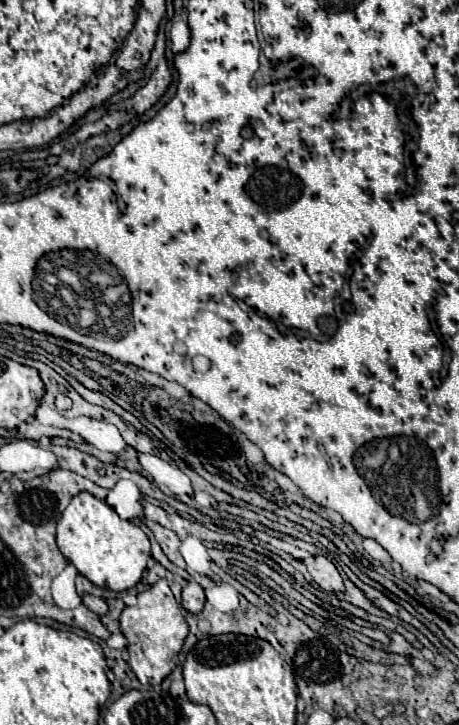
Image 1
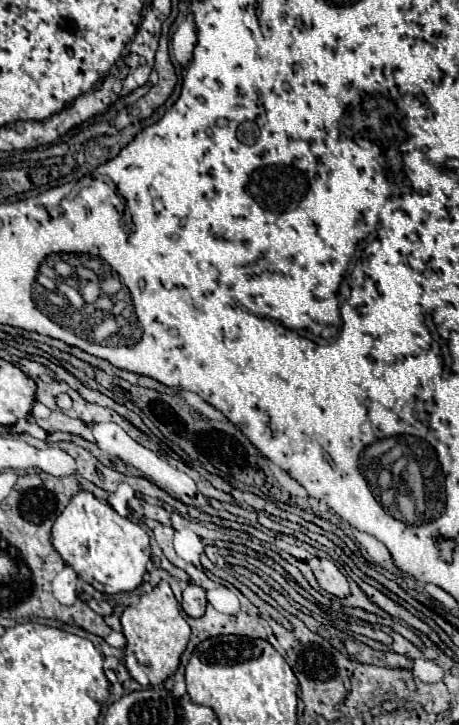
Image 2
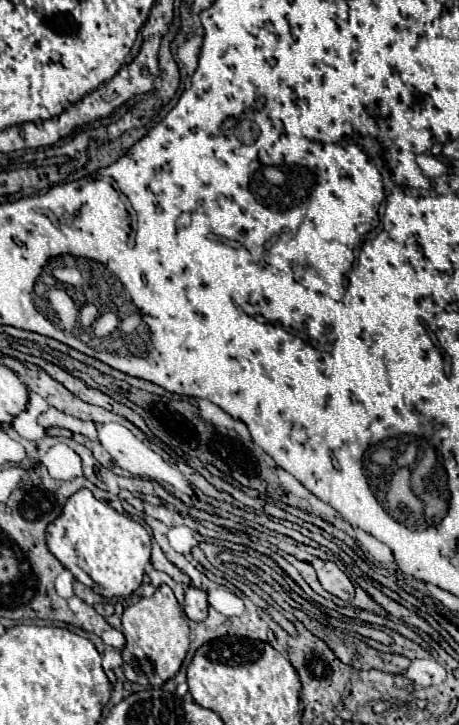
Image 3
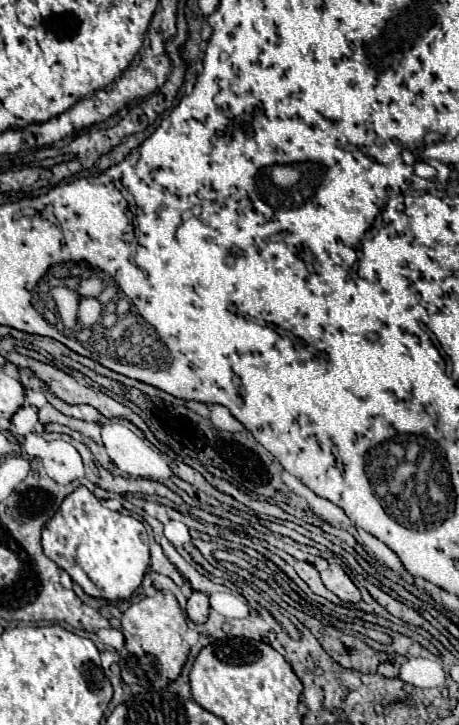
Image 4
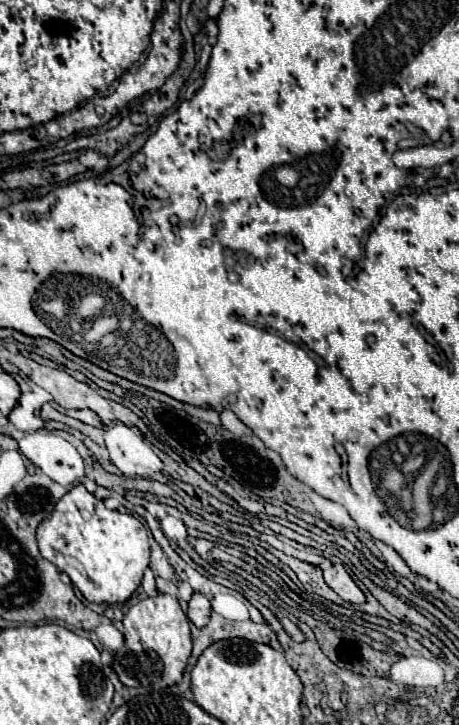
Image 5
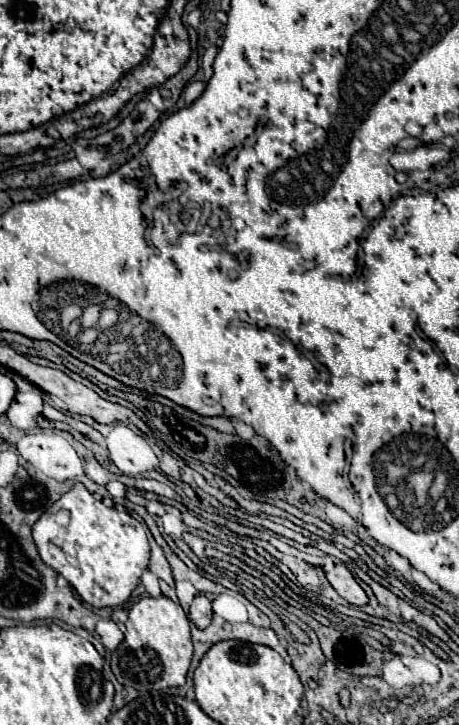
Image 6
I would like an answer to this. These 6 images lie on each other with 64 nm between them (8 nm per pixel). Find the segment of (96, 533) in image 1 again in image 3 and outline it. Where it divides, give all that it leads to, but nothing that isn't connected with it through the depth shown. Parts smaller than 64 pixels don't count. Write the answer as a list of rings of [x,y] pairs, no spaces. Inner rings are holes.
[[[86,488],[68,498],[62,514],[48,526],[46,542],[50,552],[76,576],[76,580],[104,598],[130,596],[140,586],[144,568],[150,562],[150,536],[144,526],[126,514],[118,514],[106,502],[96,500]],[[82,530],[94,532],[94,542],[92,534],[84,534]],[[68,536],[70,542],[66,542]],[[72,542],[84,542],[84,548],[80,546],[80,550],[76,550]]]

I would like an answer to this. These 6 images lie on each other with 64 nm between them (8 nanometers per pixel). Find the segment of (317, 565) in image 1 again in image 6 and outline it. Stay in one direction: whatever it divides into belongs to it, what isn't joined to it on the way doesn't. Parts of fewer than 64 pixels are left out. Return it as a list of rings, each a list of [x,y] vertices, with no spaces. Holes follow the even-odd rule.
[[[326,556],[326,562],[324,562],[324,572],[326,572],[326,578],[328,582],[332,584],[332,588],[350,604],[354,606],[366,606],[368,604],[368,596],[366,592],[360,588],[360,584],[352,578],[350,570],[344,568],[344,564],[336,564],[332,562],[332,558]]]

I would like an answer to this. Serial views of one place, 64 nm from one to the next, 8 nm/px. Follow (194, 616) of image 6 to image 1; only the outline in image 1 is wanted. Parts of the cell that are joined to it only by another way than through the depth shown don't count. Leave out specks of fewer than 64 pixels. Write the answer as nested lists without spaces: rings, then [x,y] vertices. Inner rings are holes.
[[[186,582],[186,586],[182,588],[182,606],[192,614],[200,614],[204,604],[206,604],[206,596],[202,586],[196,582]]]

